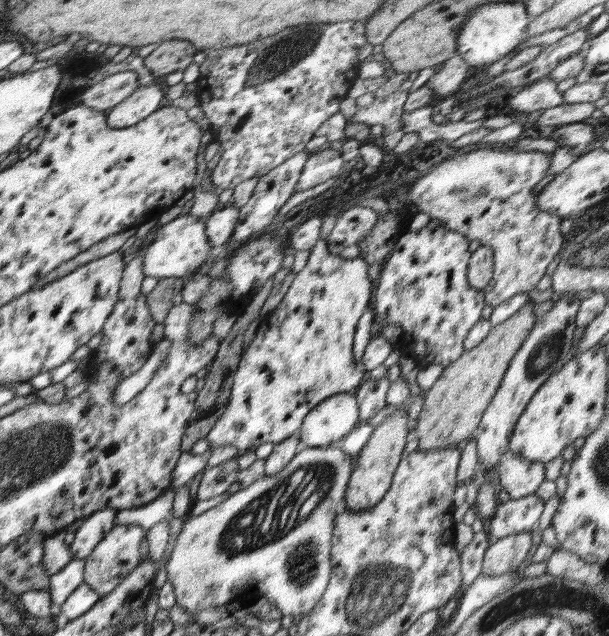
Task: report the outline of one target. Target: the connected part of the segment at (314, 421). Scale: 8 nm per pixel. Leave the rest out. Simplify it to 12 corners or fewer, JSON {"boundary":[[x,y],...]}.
{"boundary":[[354,393],[323,400],[304,417],[302,446],[335,444],[357,426]]}

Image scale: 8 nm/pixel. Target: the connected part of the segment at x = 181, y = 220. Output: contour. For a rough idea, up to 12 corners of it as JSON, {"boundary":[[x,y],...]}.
{"boundary":[[178,215],[143,256],[146,277],[183,278],[208,266],[202,216]]}

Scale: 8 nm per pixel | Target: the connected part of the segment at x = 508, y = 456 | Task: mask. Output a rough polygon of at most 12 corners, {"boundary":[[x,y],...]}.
{"boundary":[[506,450],[497,466],[497,490],[516,500],[535,494],[545,463]]}

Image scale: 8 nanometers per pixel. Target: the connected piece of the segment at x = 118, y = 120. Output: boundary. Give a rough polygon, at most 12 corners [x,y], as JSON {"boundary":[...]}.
{"boundary":[[157,84],[140,86],[114,105],[110,128],[131,127],[164,103]]}

